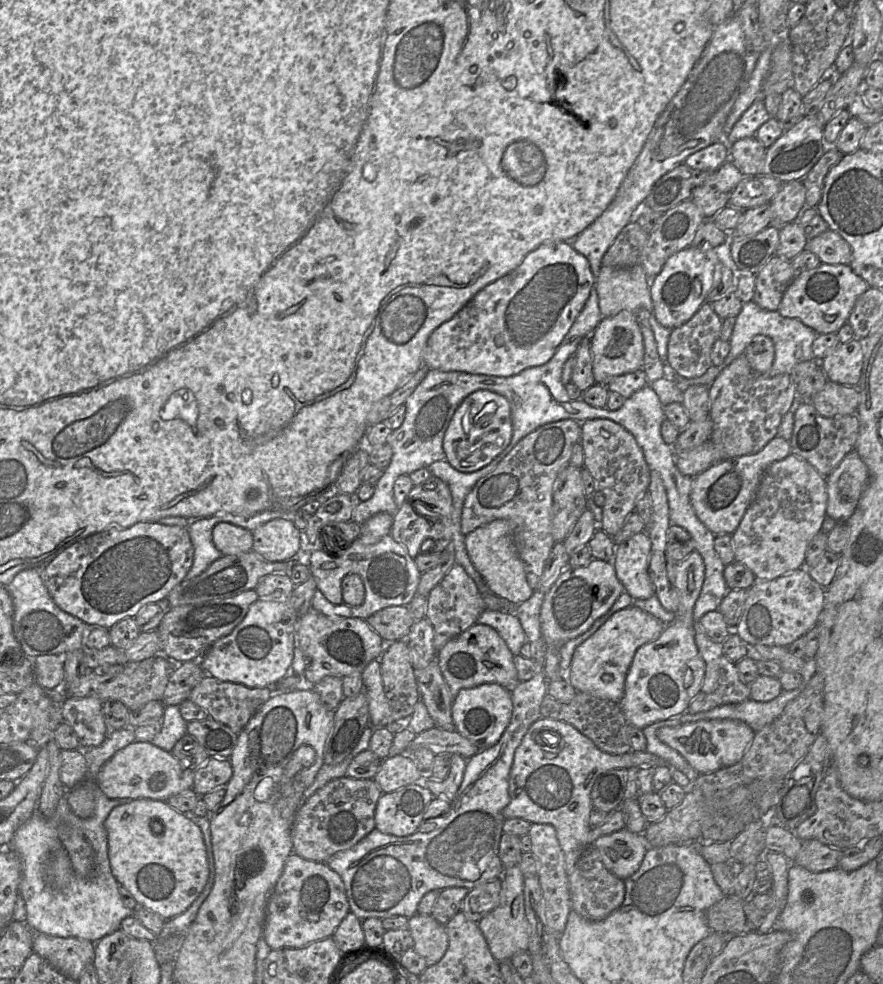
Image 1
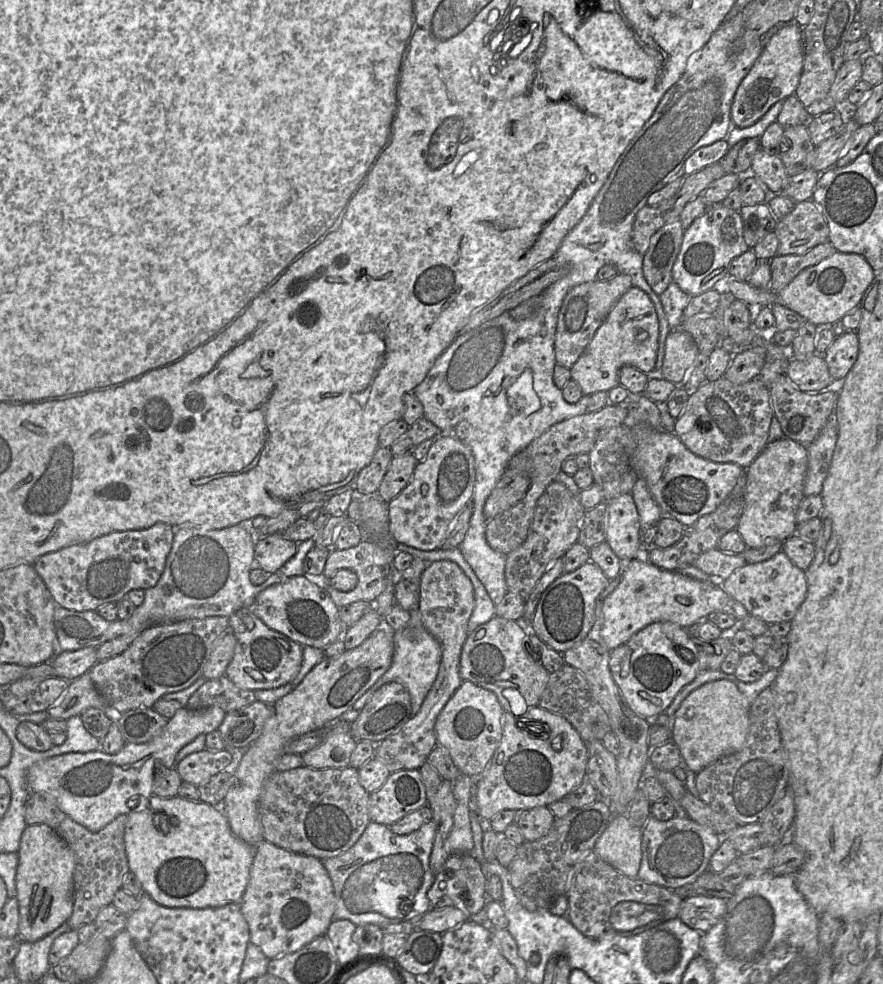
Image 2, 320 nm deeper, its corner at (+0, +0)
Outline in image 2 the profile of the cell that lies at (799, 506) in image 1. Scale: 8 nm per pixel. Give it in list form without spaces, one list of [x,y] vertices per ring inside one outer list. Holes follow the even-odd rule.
[[[787,437],[768,443],[745,470],[744,510],[736,527],[747,548],[758,548],[769,540],[784,542],[796,535],[796,513],[804,496],[808,465],[807,448]]]

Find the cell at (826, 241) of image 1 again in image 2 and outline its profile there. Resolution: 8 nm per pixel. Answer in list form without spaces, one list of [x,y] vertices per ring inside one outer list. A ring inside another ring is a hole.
[[[812,199],[796,202],[791,213],[777,222],[774,231],[779,239],[777,255],[803,255],[820,244],[829,242],[829,226]]]

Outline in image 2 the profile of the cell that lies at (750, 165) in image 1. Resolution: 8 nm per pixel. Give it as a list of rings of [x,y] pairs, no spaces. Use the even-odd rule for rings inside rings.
[[[762,148],[754,155],[752,169],[759,182],[772,193],[781,193],[788,184],[789,175],[780,156],[769,154]]]

